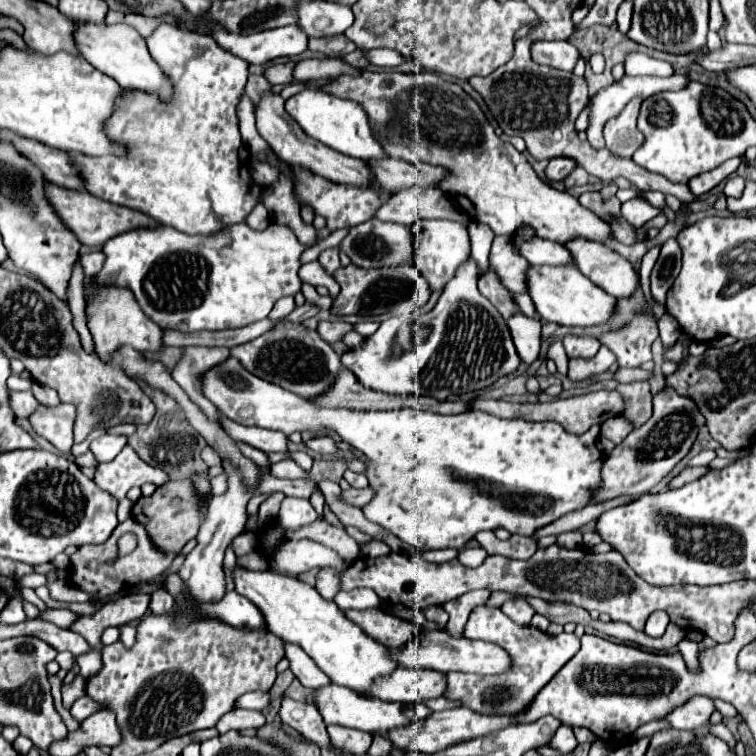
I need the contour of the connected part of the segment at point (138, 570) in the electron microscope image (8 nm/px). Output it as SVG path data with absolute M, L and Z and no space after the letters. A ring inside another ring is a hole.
M127 519L127 521L119 523L119 527L115 529L115 535L111 535L111 539L107 539L107 543L81 547L79 553L75 553L71 557L71 581L75 583L75 587L79 587L83 591L97 593L97 595L103 597L103 595L117 593L123 587L133 587L139 581L151 581L155 577L163 575L165 571L169 571L175 557L179 557L179 553L167 553L167 551L159 549L141 523L137 523L135 519ZM127 531L137 535L139 545L137 545L137 549L133 553L129 553L125 557L119 557L117 555L117 539Z

